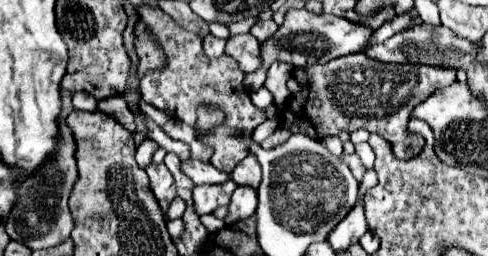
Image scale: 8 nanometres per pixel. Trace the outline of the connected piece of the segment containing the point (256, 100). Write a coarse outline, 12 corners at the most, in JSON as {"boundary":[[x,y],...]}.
{"boundary":[[267,88],[251,94],[253,106],[263,110],[273,102]]}

